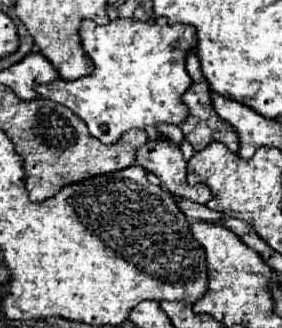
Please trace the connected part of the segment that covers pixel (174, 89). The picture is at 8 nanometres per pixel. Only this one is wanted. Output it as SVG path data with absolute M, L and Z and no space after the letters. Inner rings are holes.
M117 18L105 26L97 26L91 20L83 20L79 28L79 36L85 54L95 64L95 70L89 76L83 76L73 82L57 78L49 84L39 84L35 92L41 98L67 106L73 114L77 114L85 122L91 136L95 136L103 144L113 144L119 140L121 134L125 134L131 128L155 126L159 122L171 122L179 126L187 118L189 110L183 104L183 94L191 86L191 78L185 70L185 56L197 44L193 26L185 26L185 24L161 26L161 24L139 22L133 18Z

